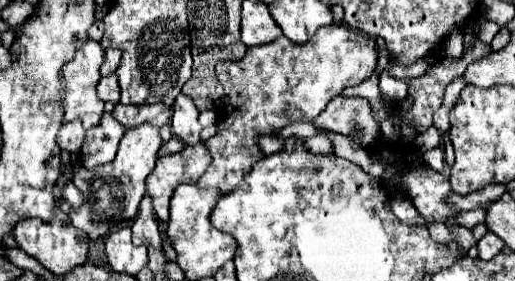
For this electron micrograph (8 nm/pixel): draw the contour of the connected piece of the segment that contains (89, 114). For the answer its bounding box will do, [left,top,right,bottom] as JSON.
[61,39,103,129]

